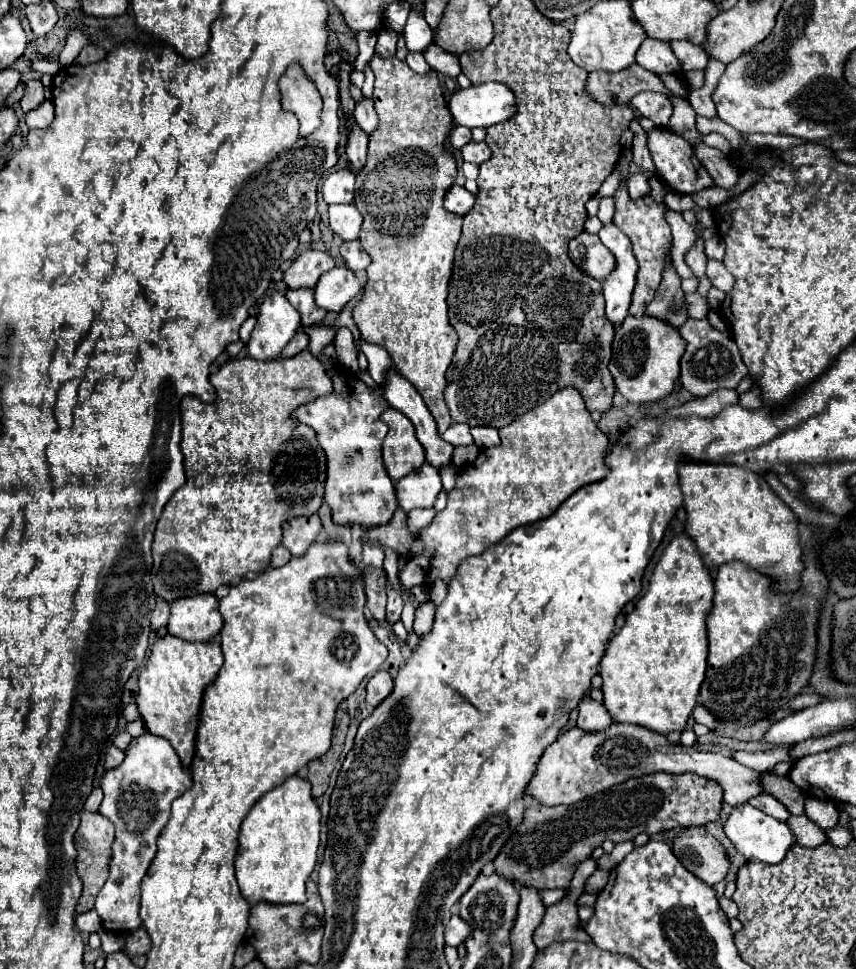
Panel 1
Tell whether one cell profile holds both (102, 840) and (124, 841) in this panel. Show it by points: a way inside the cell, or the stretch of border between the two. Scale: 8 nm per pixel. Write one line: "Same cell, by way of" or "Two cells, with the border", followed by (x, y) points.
Two cells, with the border (94, 908), (95, 897), (105, 884), (105, 881), (107, 881), (108, 862), (111, 858), (115, 838), (115, 826), (107, 817), (103, 817), (98, 812)

